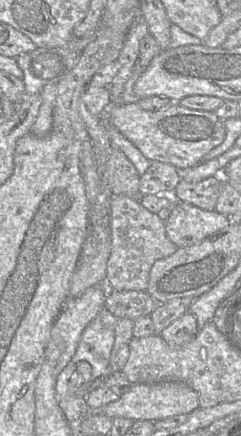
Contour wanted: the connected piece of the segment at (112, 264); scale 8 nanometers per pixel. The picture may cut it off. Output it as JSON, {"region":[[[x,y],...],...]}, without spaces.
{"region":[[[111,195],[109,199],[109,225],[111,252],[107,262],[104,284],[108,290],[146,291],[152,265],[172,255],[177,247],[165,233],[165,224],[157,214],[147,211],[139,198]]]}

